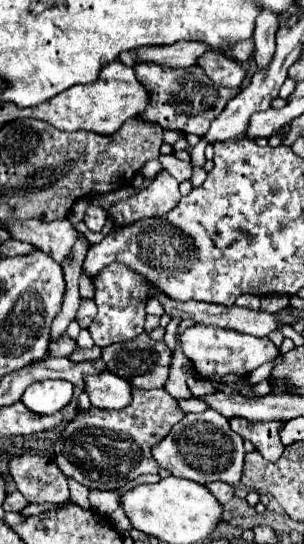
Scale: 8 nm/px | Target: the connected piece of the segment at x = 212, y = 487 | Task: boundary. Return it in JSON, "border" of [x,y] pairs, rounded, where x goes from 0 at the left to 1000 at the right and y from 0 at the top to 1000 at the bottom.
{"border":[[[681,888],[674,892],[688,903],[701,903],[694,910],[734,928],[734,925],[747,925],[760,914],[766,914],[766,895],[760,892],[740,892],[740,888]]]}

